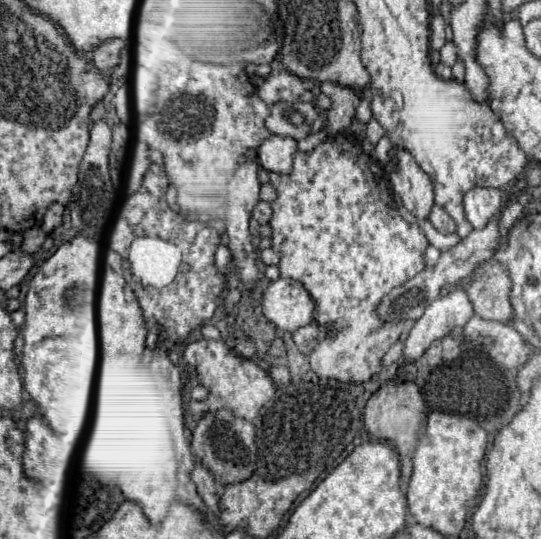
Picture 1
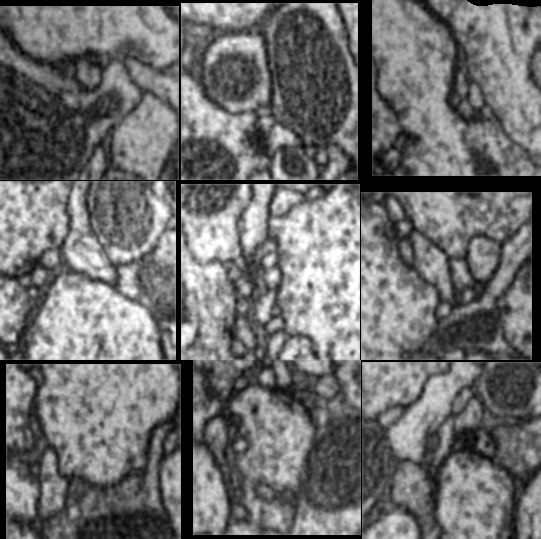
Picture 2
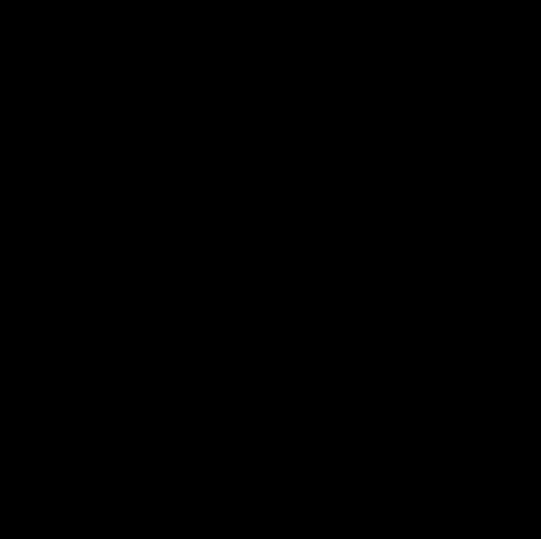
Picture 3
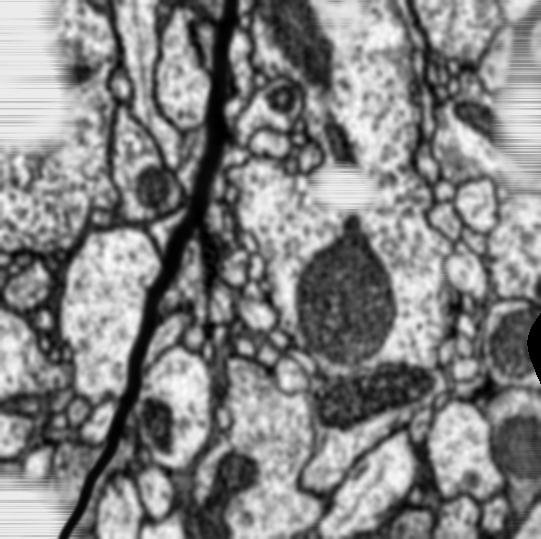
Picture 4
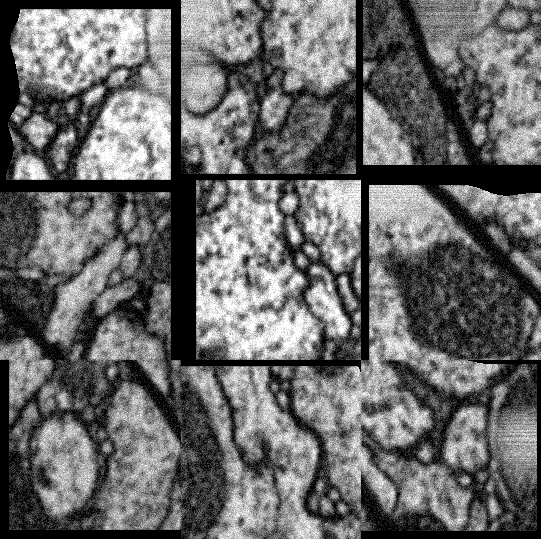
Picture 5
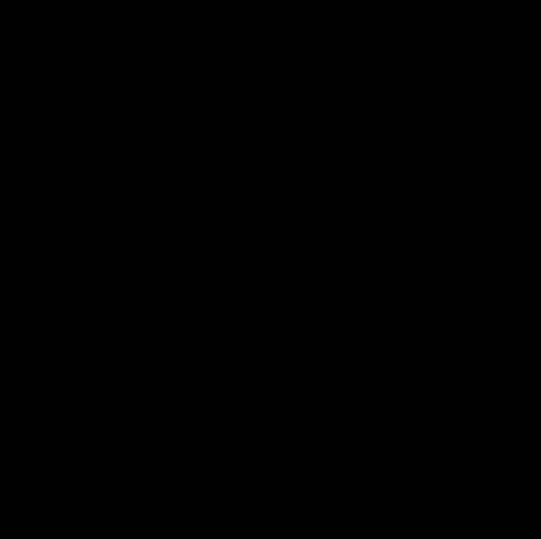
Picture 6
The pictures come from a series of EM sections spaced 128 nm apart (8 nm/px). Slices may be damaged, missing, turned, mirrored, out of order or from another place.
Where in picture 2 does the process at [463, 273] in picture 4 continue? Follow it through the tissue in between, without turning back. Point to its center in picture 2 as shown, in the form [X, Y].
[430, 261]

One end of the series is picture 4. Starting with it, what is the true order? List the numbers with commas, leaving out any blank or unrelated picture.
4, 5, 2, 1

